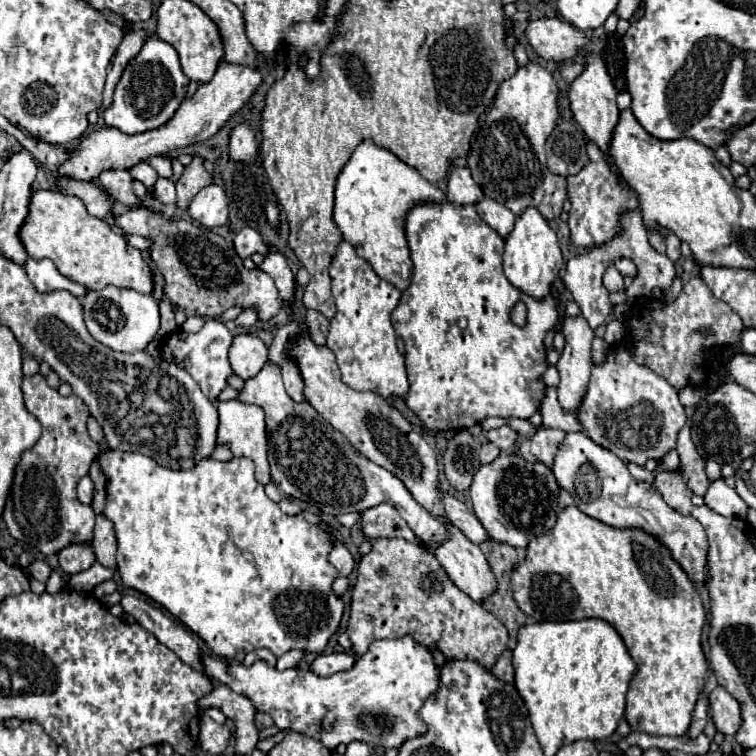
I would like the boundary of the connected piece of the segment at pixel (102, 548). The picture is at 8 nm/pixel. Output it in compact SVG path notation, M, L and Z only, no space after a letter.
M99 513L95 521L95 537L91 541L91 547L95 551L97 563L103 567L115 567L115 553L117 553L117 539L115 539L115 529L113 523Z

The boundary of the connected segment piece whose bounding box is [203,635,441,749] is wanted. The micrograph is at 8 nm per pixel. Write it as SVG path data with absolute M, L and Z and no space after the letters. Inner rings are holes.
M411 635L373 641L367 653L355 657L351 669L339 671L331 677L317 677L299 667L277 671L265 661L255 661L251 667L245 667L211 655L203 655L203 663L207 663L207 675L211 679L249 697L257 711L269 713L279 731L303 733L319 739L329 749L351 741L365 741L371 747L383 749L399 749L405 741L423 735L427 727L419 717L419 709L437 693L441 683L441 669L435 665L433 653ZM377 715L387 717L391 725L387 729L373 729L363 723L365 717Z

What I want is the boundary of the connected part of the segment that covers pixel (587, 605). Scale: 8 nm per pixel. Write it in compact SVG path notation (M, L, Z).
M567 507L559 513L553 531L547 531L529 543L527 559L513 571L511 581L517 605L535 621L599 617L617 629L629 655L637 663L637 673L631 681L625 707L625 719L631 731L669 737L683 737L687 733L691 713L709 669L701 649L705 609L695 585L655 537L641 529L609 527L581 513L577 507Z

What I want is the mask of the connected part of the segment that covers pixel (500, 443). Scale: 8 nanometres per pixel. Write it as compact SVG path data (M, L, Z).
M503 425L503 427L493 429L493 431L487 433L487 439L489 439L491 443L495 443L501 451L509 451L511 447L515 447L517 437L519 437L519 435L517 435L509 425Z

